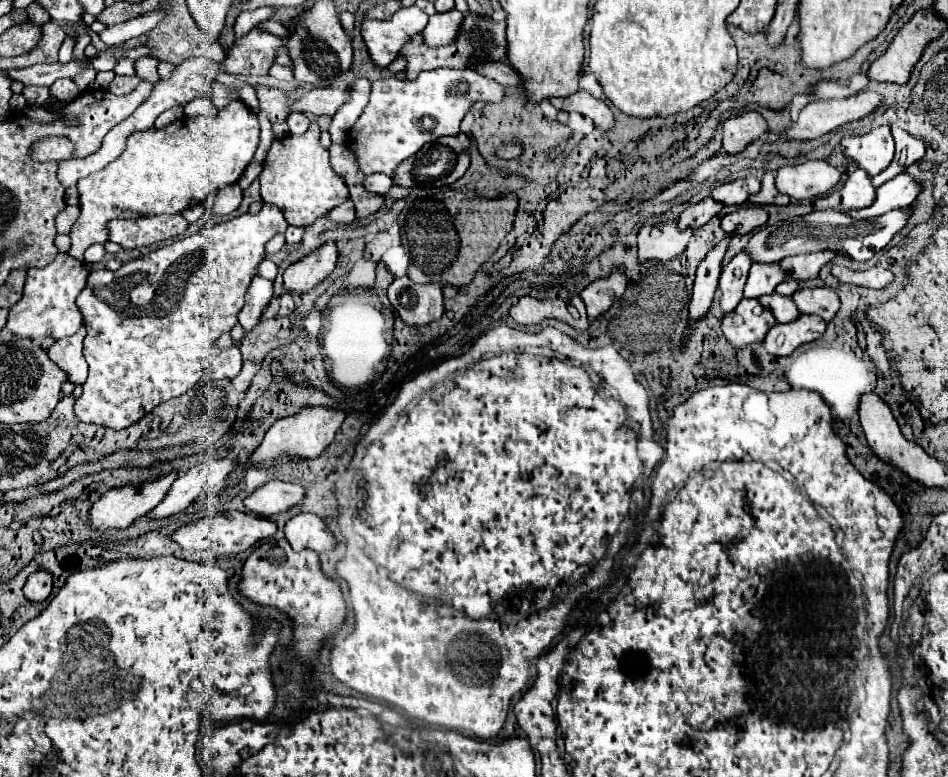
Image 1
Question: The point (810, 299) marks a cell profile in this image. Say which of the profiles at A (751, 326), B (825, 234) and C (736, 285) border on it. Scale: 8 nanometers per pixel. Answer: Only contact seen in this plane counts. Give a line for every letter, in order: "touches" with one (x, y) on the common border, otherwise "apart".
A: apart
B: apart
C: apart

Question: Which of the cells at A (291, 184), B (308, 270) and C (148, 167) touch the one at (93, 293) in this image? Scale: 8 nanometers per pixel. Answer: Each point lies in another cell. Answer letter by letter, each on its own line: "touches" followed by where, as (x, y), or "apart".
A: touches (279, 211)
B: apart
C: apart

